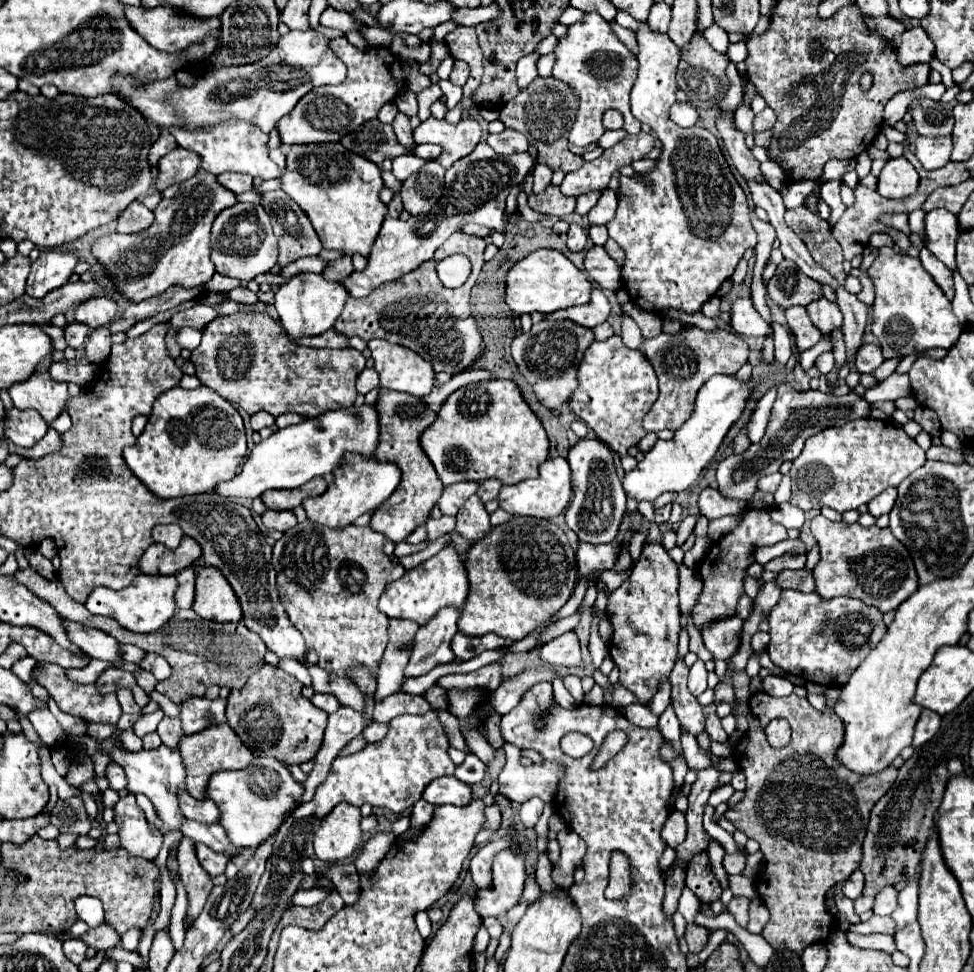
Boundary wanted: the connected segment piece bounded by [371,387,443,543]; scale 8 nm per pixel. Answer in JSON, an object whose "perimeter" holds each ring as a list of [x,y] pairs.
{"perimeter":[[[383,387],[379,389],[377,411],[379,411],[379,421],[381,421],[381,445],[377,445],[375,457],[379,461],[385,459],[385,461],[397,463],[403,471],[403,477],[397,489],[391,493],[391,497],[373,513],[371,527],[373,531],[383,533],[389,541],[401,543],[429,517],[431,507],[439,501],[443,493],[443,485],[419,443],[421,433],[437,419],[437,413],[429,409],[427,403],[415,395],[397,393]]]}

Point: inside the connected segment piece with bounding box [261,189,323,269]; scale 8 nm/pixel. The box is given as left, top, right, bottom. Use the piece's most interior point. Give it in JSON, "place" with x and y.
{"place":[297,238]}

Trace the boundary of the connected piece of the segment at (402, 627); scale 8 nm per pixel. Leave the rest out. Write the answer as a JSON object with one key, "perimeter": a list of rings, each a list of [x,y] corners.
{"perimeter":[[[391,619],[391,643],[385,655],[381,657],[381,665],[377,669],[377,691],[375,697],[381,701],[393,693],[397,693],[405,681],[403,669],[409,661],[413,637],[419,625],[413,621],[399,621]]]}

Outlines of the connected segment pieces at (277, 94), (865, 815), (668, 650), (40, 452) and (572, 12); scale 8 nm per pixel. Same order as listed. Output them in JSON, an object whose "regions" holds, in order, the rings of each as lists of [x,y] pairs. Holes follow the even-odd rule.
{"regions":[[[[289,31],[287,35],[279,37],[277,47],[261,61],[229,69],[215,69],[197,79],[191,89],[181,87],[175,77],[155,81],[137,89],[133,85],[133,77],[115,75],[113,85],[119,89],[119,95],[129,105],[139,109],[145,119],[153,121],[161,129],[159,141],[153,143],[149,151],[149,161],[153,167],[157,167],[157,161],[175,149],[173,135],[169,133],[169,127],[173,125],[199,129],[237,117],[255,123],[263,133],[269,133],[277,125],[277,121],[285,117],[313,87],[339,85],[347,77],[347,67],[329,49],[327,43],[329,39],[319,31]]],[[[755,693],[751,695],[749,705],[751,713],[759,719],[759,727],[747,731],[733,749],[735,751],[733,759],[745,773],[747,787],[745,787],[745,799],[741,799],[735,807],[727,809],[725,819],[731,821],[749,839],[759,841],[761,853],[765,855],[765,869],[755,879],[755,887],[761,901],[771,913],[771,919],[763,929],[763,937],[773,949],[791,949],[795,953],[803,953],[807,945],[827,941],[831,931],[837,927],[837,919],[827,911],[825,895],[835,883],[845,881],[859,867],[861,843],[867,831],[871,809],[897,779],[895,767],[883,769],[881,773],[875,775],[857,775],[845,769],[845,765],[839,765],[835,755],[843,743],[845,727],[843,721],[835,715],[835,702],[836,698],[828,701],[825,711],[817,711],[809,705],[807,699],[801,699],[795,693],[779,699],[767,693]],[[775,717],[783,717],[791,723],[793,737],[791,743],[783,749],[771,749],[763,733],[763,729]]],[[[645,545],[639,561],[629,577],[607,597],[607,619],[613,625],[609,657],[619,667],[619,681],[641,703],[647,703],[657,693],[663,677],[669,677],[679,641],[679,573],[675,561],[661,545]]],[[[49,429],[47,435],[41,441],[37,441],[37,445],[33,445],[33,449],[15,447],[13,453],[21,455],[23,459],[41,459],[43,455],[53,453],[53,451],[59,451],[59,449],[61,449],[61,435],[55,429]]],[[[567,7],[565,9],[565,13],[557,19],[557,23],[563,23],[563,25],[573,25],[573,23],[577,23],[577,19],[581,19],[583,17],[583,13],[579,11],[579,9],[575,9],[575,7]]]]}

